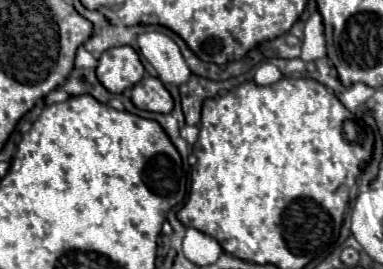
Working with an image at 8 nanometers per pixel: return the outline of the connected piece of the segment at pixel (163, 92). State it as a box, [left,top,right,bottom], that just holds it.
[132,76,174,112]

